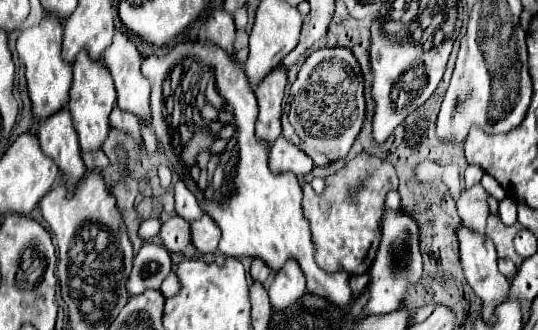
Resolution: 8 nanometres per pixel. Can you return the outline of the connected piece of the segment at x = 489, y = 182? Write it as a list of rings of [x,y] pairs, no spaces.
[[[484,173],[484,177],[482,177],[482,185],[484,185],[484,189],[486,189],[490,195],[494,195],[498,201],[506,197],[506,191],[500,187],[500,183],[498,183],[494,177],[490,177],[488,173]]]

